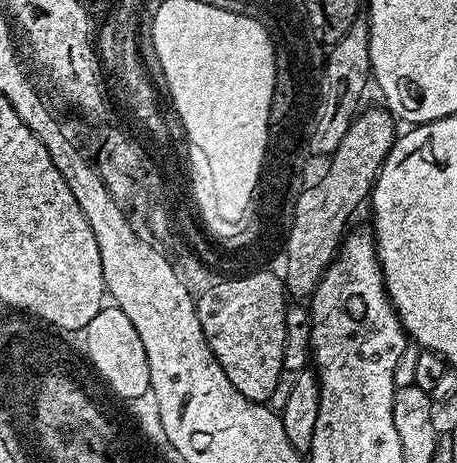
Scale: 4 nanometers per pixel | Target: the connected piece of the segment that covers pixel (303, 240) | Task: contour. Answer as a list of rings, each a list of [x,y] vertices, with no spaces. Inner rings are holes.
[[[364,107],[349,126],[349,134],[341,138],[341,146],[329,157],[331,164],[327,173],[316,184],[308,183],[296,200],[291,228],[288,230],[285,255],[287,254],[287,276],[285,287],[288,297],[310,297],[327,267],[343,243],[348,231],[347,219],[355,212],[359,203],[371,195],[371,187],[379,176],[381,166],[387,160],[389,150],[396,142],[397,121],[386,107]]]

